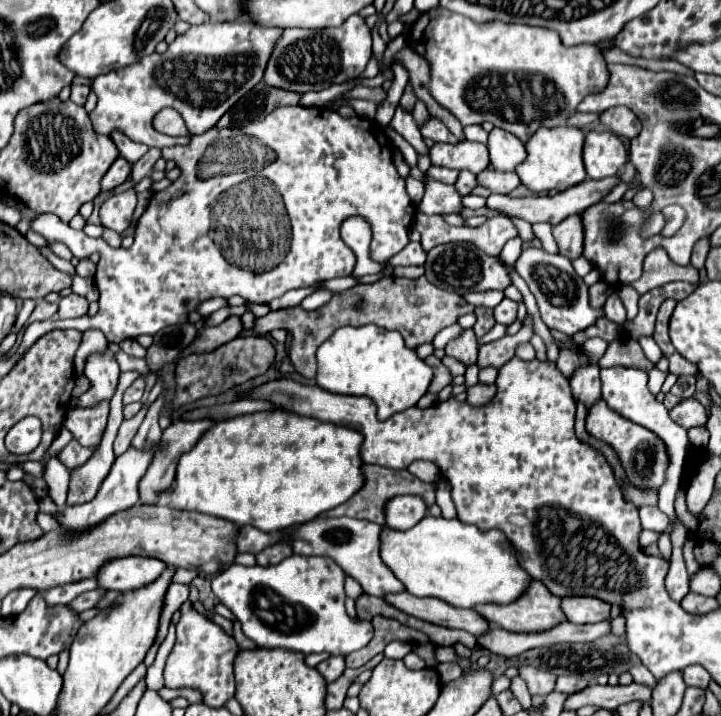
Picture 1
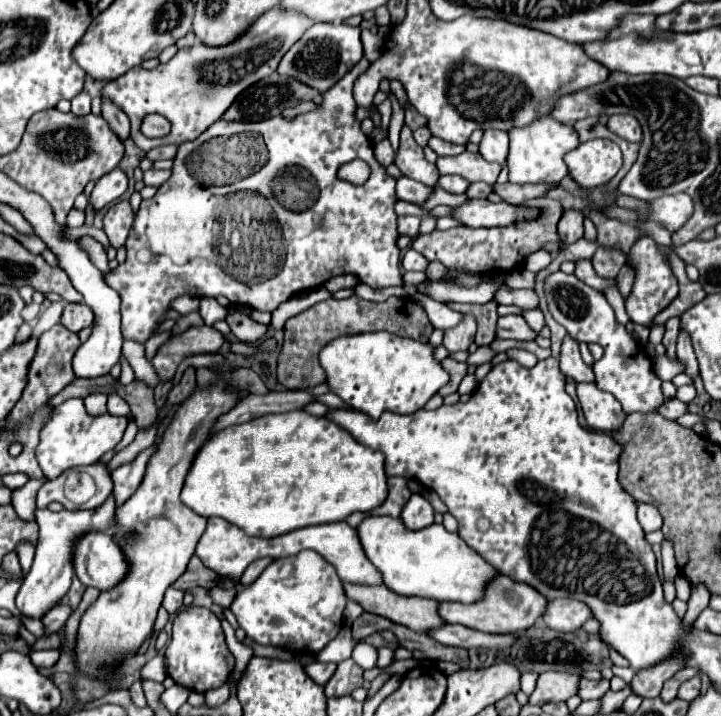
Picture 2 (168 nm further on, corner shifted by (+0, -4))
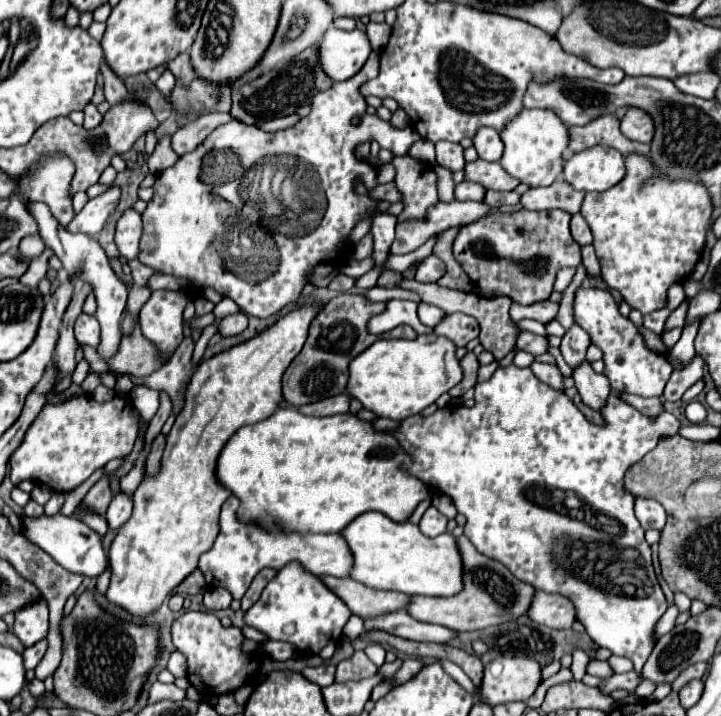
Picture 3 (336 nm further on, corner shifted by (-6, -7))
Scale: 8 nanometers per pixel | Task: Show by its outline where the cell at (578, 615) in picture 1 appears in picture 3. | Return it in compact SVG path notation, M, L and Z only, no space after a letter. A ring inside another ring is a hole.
M540 590L534 592L534 602L530 604L528 616L548 628L572 628L576 622L576 610L568 598Z

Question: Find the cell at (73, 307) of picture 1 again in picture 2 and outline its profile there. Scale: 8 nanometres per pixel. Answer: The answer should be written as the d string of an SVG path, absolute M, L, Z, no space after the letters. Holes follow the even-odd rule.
M68 303L60 319L60 323L74 333L78 333L84 327L90 327L92 321L94 321L92 309L86 303Z

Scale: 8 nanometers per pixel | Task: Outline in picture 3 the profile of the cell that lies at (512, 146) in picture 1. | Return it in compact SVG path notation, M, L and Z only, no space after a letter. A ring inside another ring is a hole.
M482 128L478 134L472 138L474 148L478 152L478 158L488 160L488 162L498 162L502 156L502 140L494 128Z

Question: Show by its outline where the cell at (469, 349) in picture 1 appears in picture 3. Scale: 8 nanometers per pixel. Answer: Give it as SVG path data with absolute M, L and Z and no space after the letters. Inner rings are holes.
M446 314L444 320L434 326L434 332L440 336L446 336L456 346L466 346L470 340L478 338L480 326L478 322L468 314Z

